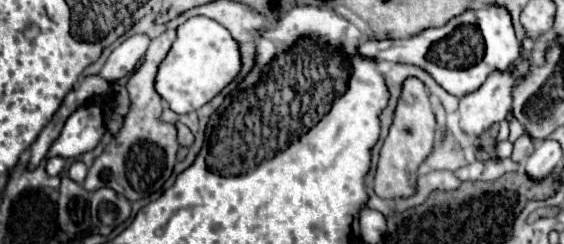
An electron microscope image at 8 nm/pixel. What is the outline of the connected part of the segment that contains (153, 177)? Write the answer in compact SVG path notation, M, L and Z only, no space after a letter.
M166 30L162 36L154 38L146 50L144 64L130 76L126 84L130 92L130 112L126 114L122 128L110 140L106 150L88 168L88 176L84 180L84 188L88 192L96 192L98 188L108 186L118 194L124 194L130 202L134 202L160 192L164 182L172 176L176 164L176 152L180 148L176 138L178 130L174 124L160 120L162 98L160 94L156 94L154 84L156 84L156 70L160 62L166 58L174 40L176 40L176 30Z

